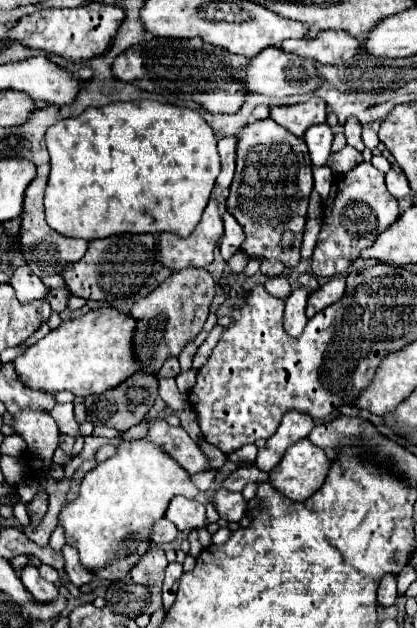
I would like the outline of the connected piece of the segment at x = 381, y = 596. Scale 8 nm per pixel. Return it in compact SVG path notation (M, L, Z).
M384 574L384 578L380 580L380 586L378 586L378 604L382 606L392 606L398 598L398 592L396 592L396 576L394 574Z

